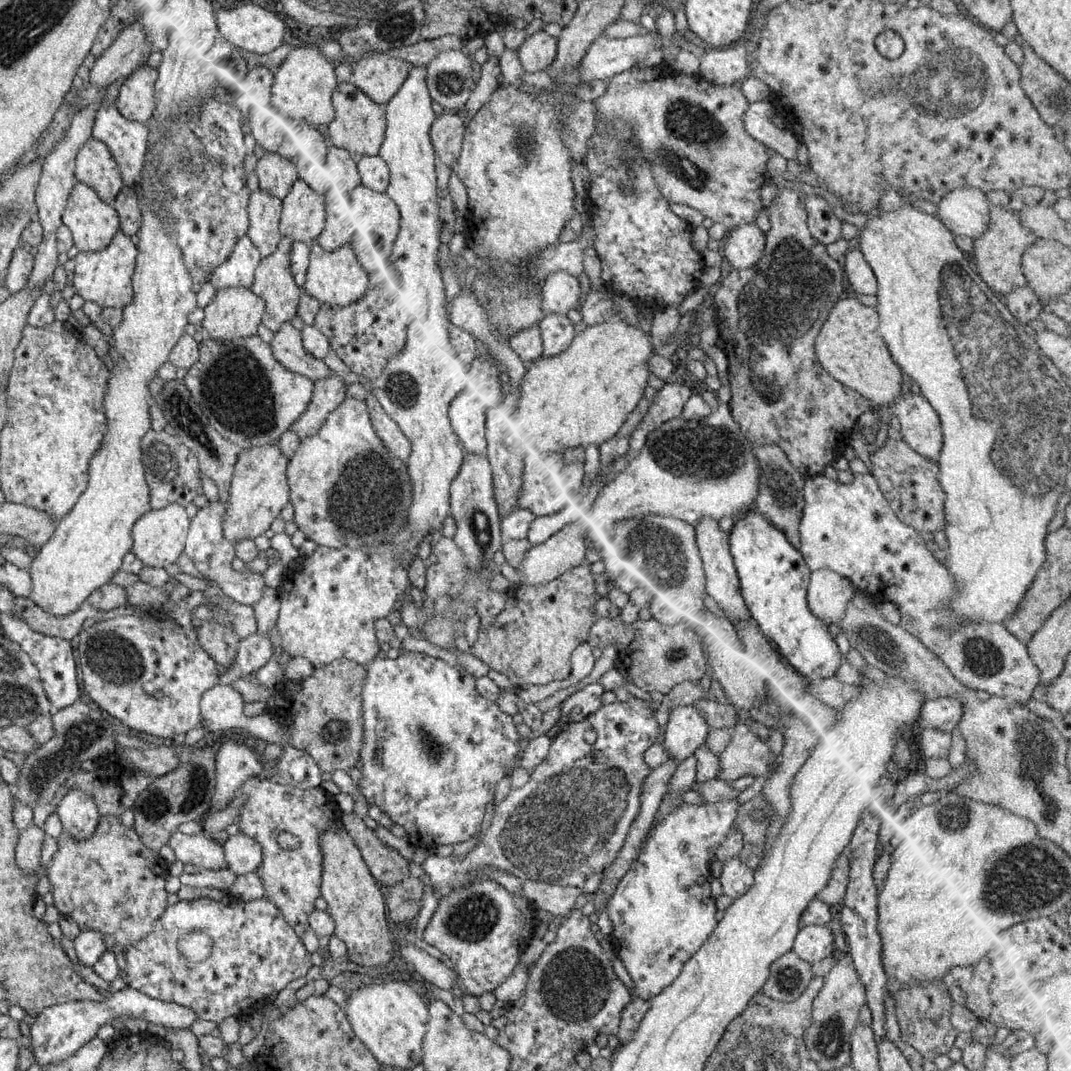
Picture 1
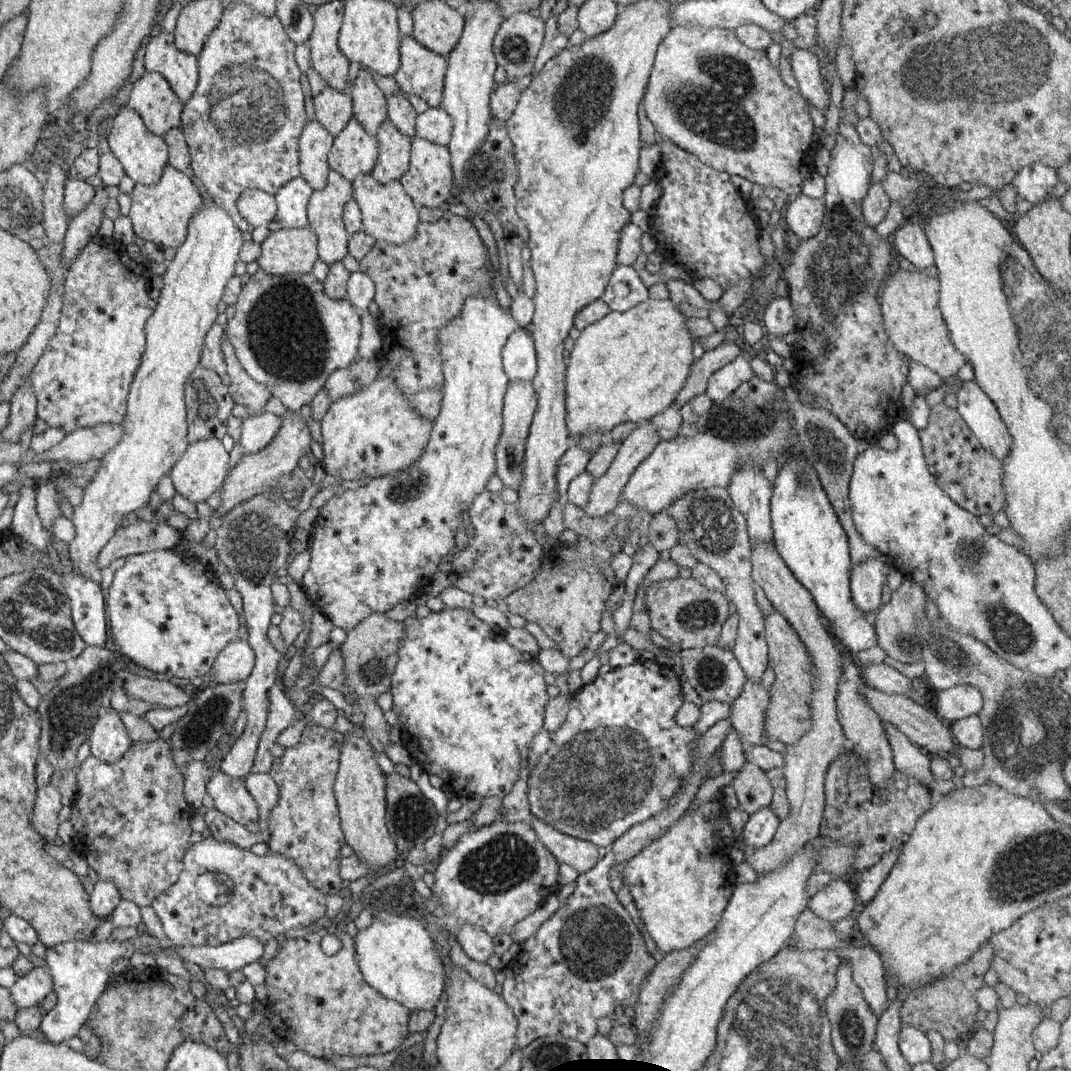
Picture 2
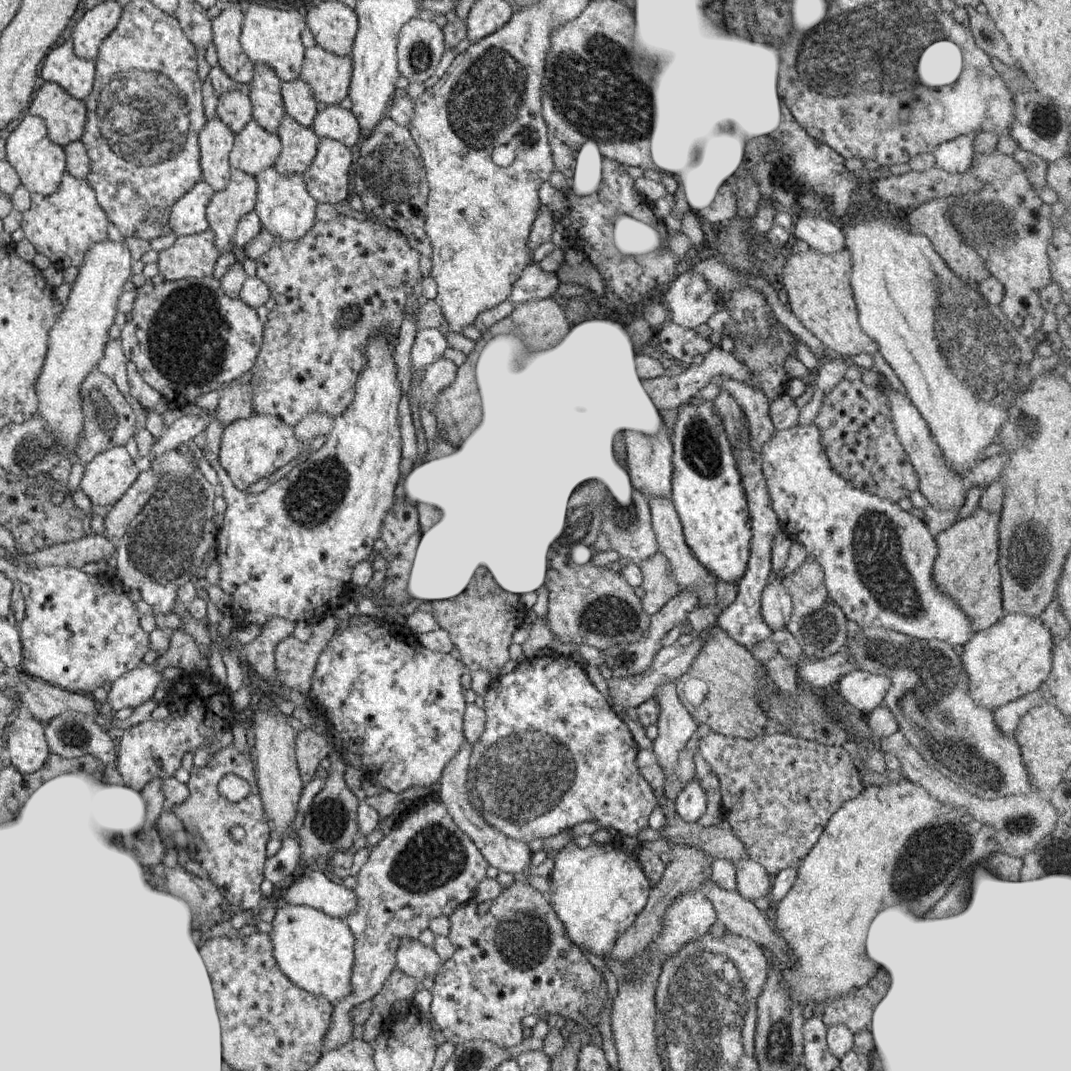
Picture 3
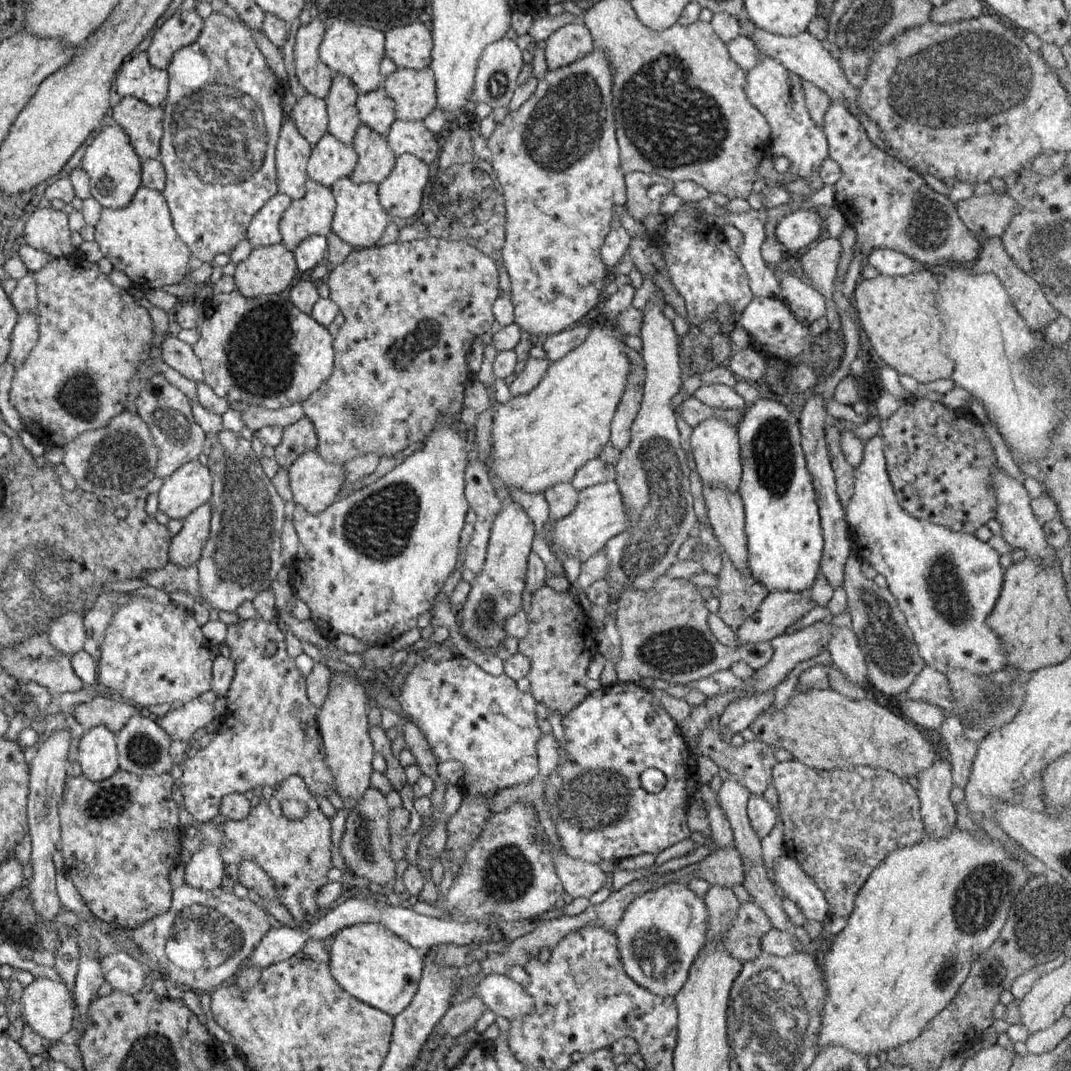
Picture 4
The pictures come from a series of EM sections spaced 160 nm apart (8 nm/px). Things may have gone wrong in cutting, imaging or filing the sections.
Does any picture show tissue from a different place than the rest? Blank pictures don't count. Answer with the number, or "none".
none

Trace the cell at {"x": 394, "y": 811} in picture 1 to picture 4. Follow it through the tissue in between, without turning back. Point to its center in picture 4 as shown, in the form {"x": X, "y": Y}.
{"x": 469, "y": 718}

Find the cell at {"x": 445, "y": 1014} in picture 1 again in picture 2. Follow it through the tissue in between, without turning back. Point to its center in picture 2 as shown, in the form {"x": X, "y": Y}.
{"x": 479, "y": 1033}

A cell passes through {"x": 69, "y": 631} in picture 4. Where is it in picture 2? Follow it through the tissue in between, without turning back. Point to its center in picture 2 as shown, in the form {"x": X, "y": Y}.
{"x": 154, "y": 435}

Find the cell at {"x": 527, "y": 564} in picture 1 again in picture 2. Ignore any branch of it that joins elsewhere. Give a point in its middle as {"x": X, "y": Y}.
{"x": 604, "y": 496}

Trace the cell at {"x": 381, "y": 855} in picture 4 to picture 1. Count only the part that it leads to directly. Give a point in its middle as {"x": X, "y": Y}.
{"x": 327, "y": 711}

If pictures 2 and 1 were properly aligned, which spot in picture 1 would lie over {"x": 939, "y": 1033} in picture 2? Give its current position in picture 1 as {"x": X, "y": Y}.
{"x": 925, "y": 1065}

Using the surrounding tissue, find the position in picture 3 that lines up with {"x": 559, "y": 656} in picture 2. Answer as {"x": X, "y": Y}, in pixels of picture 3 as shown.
{"x": 473, "y": 653}

